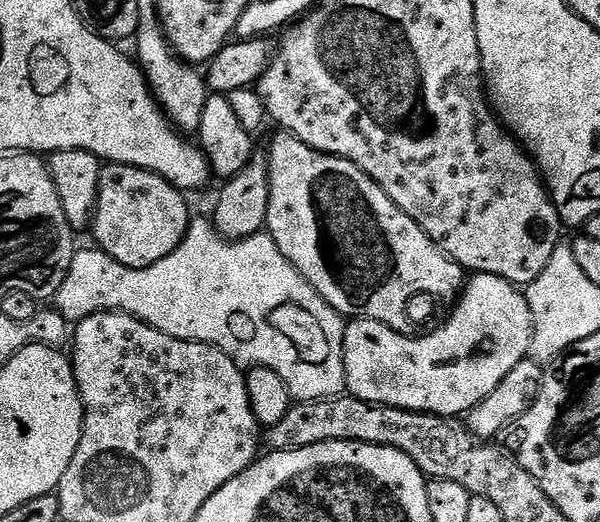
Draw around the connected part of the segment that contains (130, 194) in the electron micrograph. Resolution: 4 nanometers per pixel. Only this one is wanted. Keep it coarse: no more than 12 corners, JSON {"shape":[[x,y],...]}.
{"shape":[[101,169],[91,233],[129,268],[167,258],[191,223],[159,174]]}

